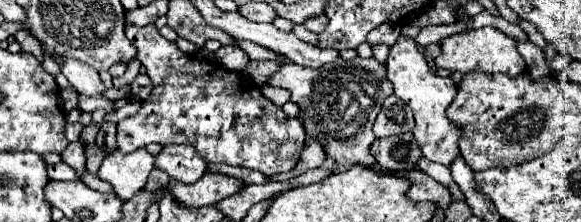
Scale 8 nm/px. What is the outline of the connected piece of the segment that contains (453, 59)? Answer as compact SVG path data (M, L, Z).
M479 28L463 34L453 34L441 42L441 56L435 60L437 68L447 68L451 72L489 72L489 74L509 74L515 78L515 74L525 72L525 60L515 50L517 42L509 36L505 36L497 28Z

